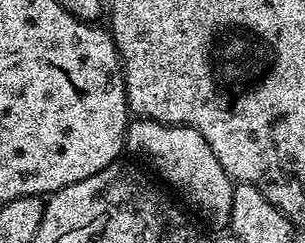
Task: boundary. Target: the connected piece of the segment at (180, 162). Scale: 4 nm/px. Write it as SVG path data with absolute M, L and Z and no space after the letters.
M133 118L125 131L125 139L128 151L142 156L186 200L184 203L190 209L198 208L213 224L228 225L235 184L223 170L219 158L215 158L215 150L207 146L207 138L203 138L199 130L182 124L160 124L154 120Z

